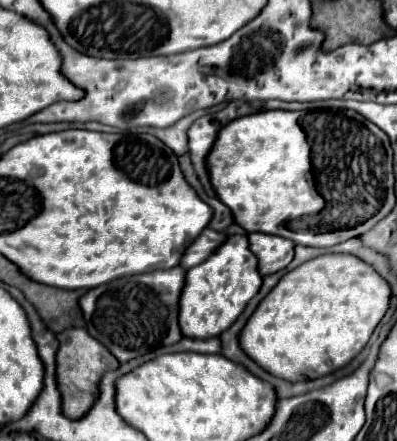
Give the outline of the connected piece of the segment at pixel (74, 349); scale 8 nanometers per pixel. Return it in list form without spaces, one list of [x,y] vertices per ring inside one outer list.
[[[67,329],[57,335],[57,381],[63,395],[63,413],[71,419],[81,419],[91,411],[99,397],[99,383],[107,371],[119,369],[119,361],[85,329]]]

